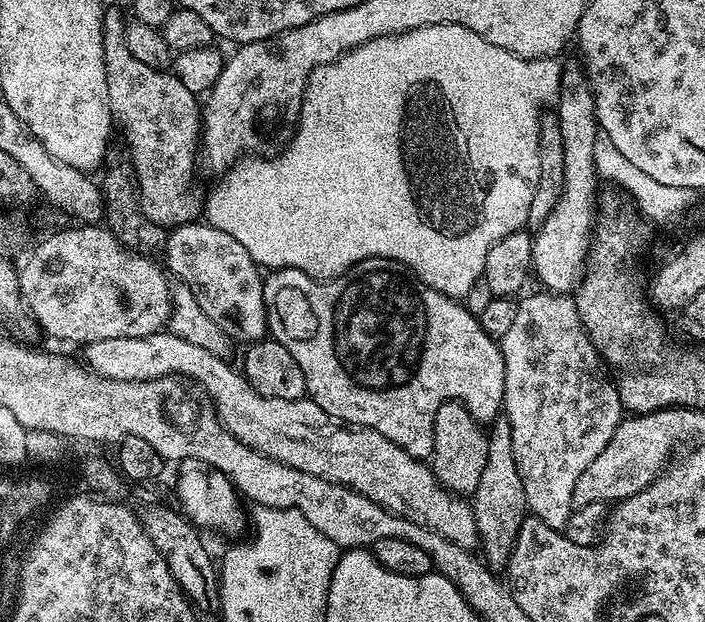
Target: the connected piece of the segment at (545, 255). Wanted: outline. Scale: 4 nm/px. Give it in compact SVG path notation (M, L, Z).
M579 63L561 67L560 69L560 95L554 104L554 111L558 118L558 126L562 130L562 154L564 155L564 185L560 191L558 202L554 210L542 222L542 226L535 229L532 238L532 271L535 279L540 279L545 289L557 294L572 294L580 287L584 279L584 269L588 263L590 241L596 226L598 215L598 192L596 196L596 159L594 158L594 142L602 134L600 125L596 122L596 107L594 94L590 90L588 76Z

